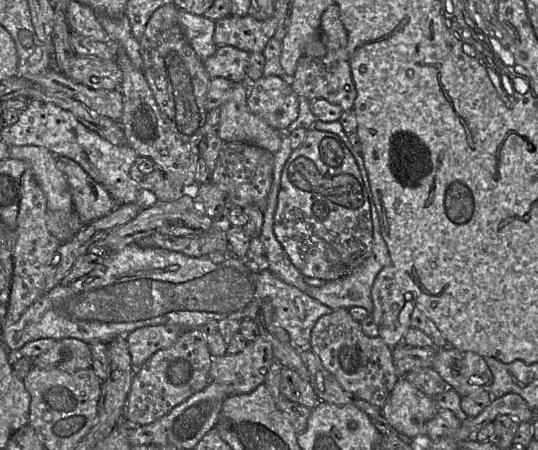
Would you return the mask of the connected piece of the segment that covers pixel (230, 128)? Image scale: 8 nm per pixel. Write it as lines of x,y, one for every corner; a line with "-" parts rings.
251,82
234,83
220,108
218,135
224,142
245,142
276,153
281,147
282,132
253,114
247,106

